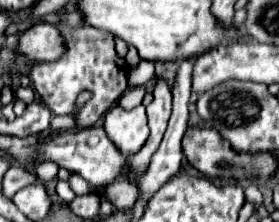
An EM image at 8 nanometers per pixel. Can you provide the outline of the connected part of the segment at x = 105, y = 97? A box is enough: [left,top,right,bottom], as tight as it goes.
[28,21,126,127]

